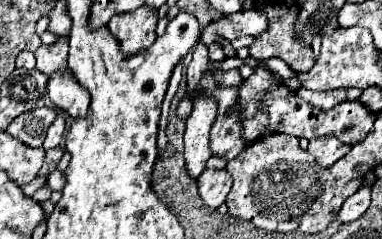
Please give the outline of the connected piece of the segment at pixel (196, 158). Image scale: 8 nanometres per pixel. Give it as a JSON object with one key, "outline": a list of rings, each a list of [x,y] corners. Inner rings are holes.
{"outline":[[[197,97],[193,101],[193,111],[187,117],[185,129],[185,171],[191,179],[197,179],[205,171],[205,163],[211,153],[211,127],[217,117],[215,97]]]}

